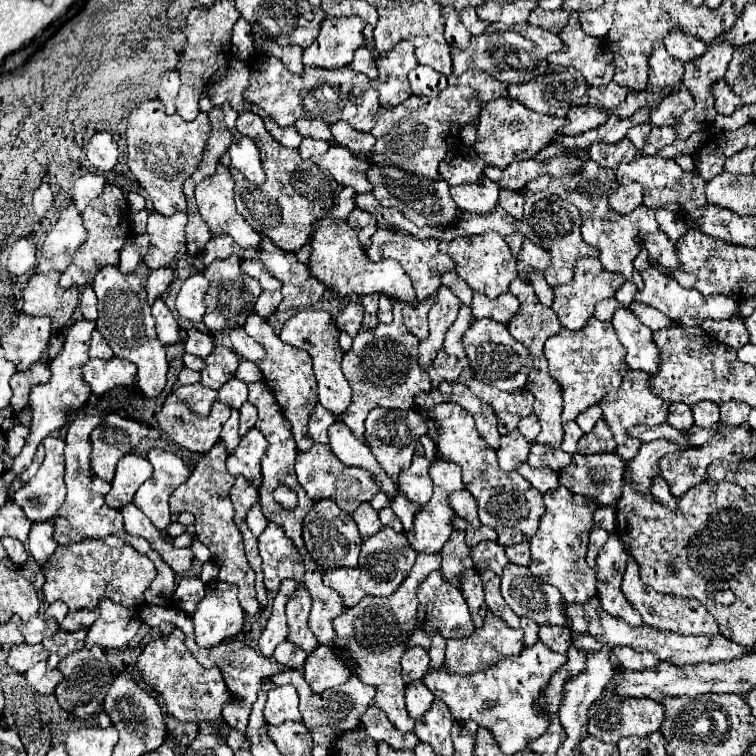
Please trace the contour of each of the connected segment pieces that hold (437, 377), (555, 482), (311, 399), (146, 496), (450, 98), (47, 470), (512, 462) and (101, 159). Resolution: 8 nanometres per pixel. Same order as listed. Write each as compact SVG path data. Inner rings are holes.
M443 350L435 356L433 364L427 368L427 374L431 376L431 386L439 386L443 380L457 380L461 374L461 368L457 366L457 358L447 356Z
M527 462L519 468L519 474L523 478L527 478L539 492L547 492L547 490L557 490L559 484L559 474L549 470L549 468L531 468Z
M251 312L247 316L247 322L245 322L243 328L253 340L257 340L259 344L265 346L267 356L265 356L265 360L259 360L257 366L263 372L265 384L273 390L285 418L291 422L291 430L293 430L293 436L297 440L297 448L301 452L309 450L313 446L313 442L311 442L311 438L307 434L307 422L309 422L309 416L311 416L311 412L313 412L313 408L315 408L315 404L319 400L317 398L317 382L315 382L315 376L313 376L309 354L281 342L279 336L273 332L273 328L263 318L259 318L259 314L255 314L255 312Z
M153 448L153 450L149 450L149 454L147 454L147 460L151 462L151 466L153 466L153 476L147 480L147 482L143 482L141 486L139 486L139 490L135 492L135 496L133 496L133 504L143 512L143 514L147 514L147 518L153 522L153 526L157 528L157 530L161 530L161 534L163 534L163 540L167 540L167 542L173 542L173 546L179 546L179 548L187 548L187 546L191 546L191 542L195 540L195 534L189 534L189 532L183 532L181 536L177 536L177 538L171 538L165 530L167 530L167 526L169 526L169 522L171 522L171 512L169 512L169 496L173 494L173 490L175 488L179 488L183 482L187 482L187 478L191 476L191 468L177 456L177 454L171 454L171 452L165 452L165 450L157 450L157 448Z
M449 86L439 98L417 98L409 96L403 104L393 108L379 108L375 114L375 126L371 134L375 136L375 152L383 154L395 166L425 178L437 178L437 166L446 156L453 138L467 124L477 124L483 102L475 98L475 92L469 98L463 98L459 86Z
M51 436L51 438L43 440L43 446L45 446L45 460L43 460L39 472L13 494L13 500L19 504L19 508L27 514L27 518L31 522L47 522L47 520L55 518L57 510L61 508L61 504L65 502L65 496L67 496L67 488L65 488L65 480L63 480L63 470L65 470L63 446L65 444L61 438Z
M513 430L507 436L501 436L501 446L497 450L499 466L505 472L517 470L527 460L529 450L531 450L531 442L527 442L527 438L523 438L523 434L519 434L519 430Z
M97 132L87 144L87 160L99 170L113 170L117 156L117 142L109 132Z

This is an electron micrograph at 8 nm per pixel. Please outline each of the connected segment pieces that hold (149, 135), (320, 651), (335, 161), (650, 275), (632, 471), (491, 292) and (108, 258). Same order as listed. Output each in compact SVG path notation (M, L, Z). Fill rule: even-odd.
M147 100L133 110L129 120L133 122L133 128L127 128L125 132L127 162L129 168L139 174L137 182L147 190L155 212L163 216L185 212L187 204L183 182L195 172L195 166L199 166L203 158L203 150L211 134L209 116L205 112L199 112L195 120L187 122L179 114L165 114L165 106L159 100Z
M317 646L317 650L307 656L303 676L313 692L323 692L327 688L343 684L351 676L351 672L343 662L339 662L335 650L331 650L329 646Z
M331 146L323 156L313 158L321 168L329 170L331 176L341 186L351 186L355 192L371 192L371 182L367 180L369 162L357 158L343 146Z
M653 266L647 268L647 270L643 270L641 276L643 276L643 282L645 282L645 288L635 294L635 300L661 310L665 316L669 316L671 320L675 320L681 326L701 326L701 322L705 318L725 320L725 318L735 316L735 312L737 312L737 300L725 298L725 296L719 296L719 294L715 294L715 296L703 296L703 294L699 294L699 290L683 288L671 276L659 272Z
M655 440L651 444L643 444L637 458L633 458L631 462L627 462L625 466L625 474L623 474L623 482L635 486L635 490L649 494L651 488L651 478L655 478L659 474L657 468L657 460L665 454L671 452L679 452L681 448L673 442L665 442L665 440Z
M487 232L481 236L463 236L455 240L443 240L439 242L439 250L447 256L451 256L457 264L457 274L477 292L485 294L487 298L499 298L499 294L505 294L509 290L509 284L517 278L515 270L515 256L511 254L511 248L507 242L495 234Z
M107 184L103 188L103 192L85 208L83 224L87 228L87 240L83 242L83 246L79 246L79 250L73 254L71 264L63 272L63 276L59 280L61 288L69 288L71 284L77 284L77 286L91 284L95 274L103 266L113 266L119 262L119 250L123 248L123 242L127 240L127 236L131 232L129 230L129 206L127 206L127 200L125 200L125 194L121 192L121 188Z

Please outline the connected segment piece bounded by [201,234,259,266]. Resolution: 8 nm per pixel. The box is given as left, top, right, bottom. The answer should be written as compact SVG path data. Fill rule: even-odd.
M219 234L219 236L213 236L213 238L207 242L205 252L203 252L201 258L203 258L203 264L209 266L215 258L227 258L227 256L231 256L231 254L235 254L235 256L239 256L239 258L243 260L243 258L257 258L257 256L259 256L259 250L257 250L257 248L245 250L245 248L237 246L229 236Z

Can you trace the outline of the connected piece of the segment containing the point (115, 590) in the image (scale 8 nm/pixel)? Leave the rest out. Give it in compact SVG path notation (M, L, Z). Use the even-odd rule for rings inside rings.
M107 536L103 540L83 538L77 544L59 546L51 556L51 564L43 568L43 572L47 578L43 584L45 600L61 600L69 606L69 610L91 610L103 596L121 606L141 608L145 604L143 592L157 574L153 562L145 554L139 554L131 544L117 536Z

